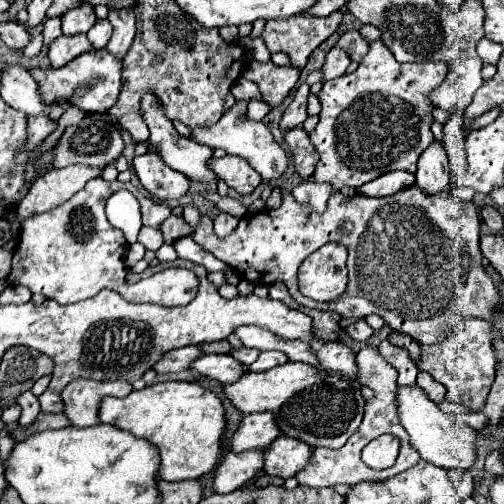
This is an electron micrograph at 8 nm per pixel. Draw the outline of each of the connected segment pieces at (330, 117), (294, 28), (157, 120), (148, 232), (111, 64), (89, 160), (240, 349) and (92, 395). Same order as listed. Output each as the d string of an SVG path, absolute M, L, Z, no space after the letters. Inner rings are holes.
M381 40L371 42L367 56L361 60L359 68L353 74L345 74L325 82L323 90L319 92L323 108L319 114L319 124L311 132L311 142L321 154L321 160L315 166L313 180L331 184L333 188L343 188L343 186L359 188L365 182L391 170L415 172L417 158L435 140L431 132L433 104L429 102L429 92L437 88L445 76L447 76L447 66L443 62L401 64L393 58L389 48Z
M333 12L327 18L313 18L303 14L269 20L263 30L263 40L271 52L285 52L289 54L295 68L303 68L309 54L337 30L341 18L341 12Z
M145 94L145 96L143 96L143 100L141 100L141 116L143 116L143 120L147 122L147 126L149 126L149 130L151 130L149 142L157 148L157 154L163 158L165 164L169 164L171 168L175 168L177 172L185 174L185 176L191 178L191 180L199 180L199 182L219 180L217 174L207 168L207 160L213 156L213 150L209 150L209 148L203 146L203 144L195 144L193 140L187 140L187 138L179 136L177 130L173 128L171 120L163 114L163 108L161 108L161 104L157 102L155 96L151 96L151 94Z
M143 226L141 232L139 232L139 242L141 242L145 248L149 248L149 250L161 248L161 246L163 246L163 234L161 234L159 228ZM143 230L145 230L145 232L143 232Z
M91 50L77 60L71 60L69 64L61 68L31 68L29 74L33 80L37 80L37 86L41 88L41 96L45 96L45 106L51 104L73 104L85 112L107 112L119 98L121 90L121 62L103 50Z
M83 118L79 122L79 126L67 126L59 144L57 144L57 156L53 158L53 168L65 168L71 164L85 164L85 166L107 166L111 162L115 162L123 152L123 140L121 140L121 132L105 122L105 120L97 120L97 118Z
M233 346L233 348L229 350L229 354L231 354L237 362L249 366L249 364L253 364L253 362L257 360L259 350L255 350L255 348L245 348L245 346Z
M77 378L65 386L61 400L65 404L63 414L73 426L95 426L99 424L97 406L103 396L125 398L131 392L131 384L125 380L115 382L95 382L87 378Z

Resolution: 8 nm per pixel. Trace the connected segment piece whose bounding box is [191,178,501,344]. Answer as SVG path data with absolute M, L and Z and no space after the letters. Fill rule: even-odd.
M451 178L445 192L425 196L413 184L385 198L343 196L335 190L323 214L317 214L307 204L299 204L285 190L283 204L277 210L265 208L257 214L245 214L239 226L225 238L217 238L213 220L201 214L191 238L253 284L285 282L289 294L301 306L335 310L343 318L353 320L379 314L393 330L405 332L421 344L435 344L467 314L493 322L491 312L501 304L493 280L481 266L477 206L473 202L453 202L449 196L453 186L455 178ZM327 242L339 242L347 248L349 282L339 300L317 302L299 292L297 268Z

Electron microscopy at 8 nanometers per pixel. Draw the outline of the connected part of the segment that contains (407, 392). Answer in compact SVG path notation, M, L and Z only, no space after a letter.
M419 386L399 388L397 402L399 402L401 424L407 430L411 444L417 448L423 460L435 466L443 466L443 468L451 468L459 472L469 472L473 468L477 460L477 432L473 428L469 428L455 414L441 412L437 404L431 402Z

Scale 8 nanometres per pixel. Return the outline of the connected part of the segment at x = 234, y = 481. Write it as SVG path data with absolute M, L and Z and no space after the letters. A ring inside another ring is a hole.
M247 450L241 454L233 454L233 452L223 454L223 460L213 470L213 492L229 494L245 486L257 472L263 470L261 456L263 456L261 450Z

